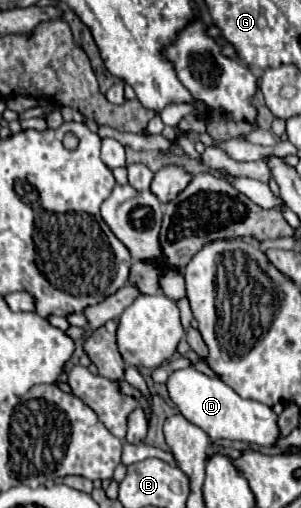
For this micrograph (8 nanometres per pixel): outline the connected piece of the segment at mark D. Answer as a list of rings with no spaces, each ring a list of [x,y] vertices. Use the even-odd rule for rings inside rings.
[[[185,368],[185,370],[173,372],[167,380],[167,390],[169,390],[171,400],[177,404],[179,412],[189,422],[193,422],[195,426],[205,430],[209,434],[209,438],[213,438],[213,440],[229,438],[229,440],[239,440],[239,442],[249,442],[249,444],[269,448],[269,446],[275,446],[281,436],[279,426],[277,426],[277,414],[269,406],[241,398],[223,380],[209,378],[201,372],[197,372],[195,368]]]

